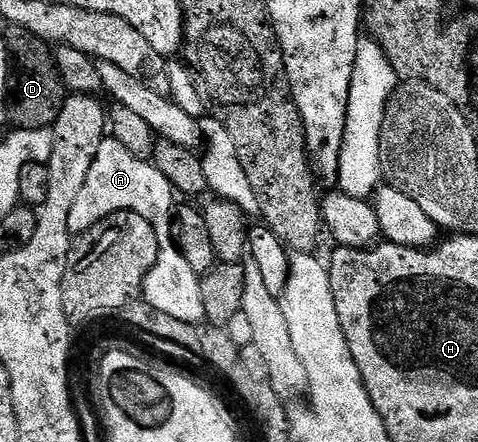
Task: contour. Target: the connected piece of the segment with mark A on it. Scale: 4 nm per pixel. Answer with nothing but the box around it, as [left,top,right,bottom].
[68,137,205,325]

